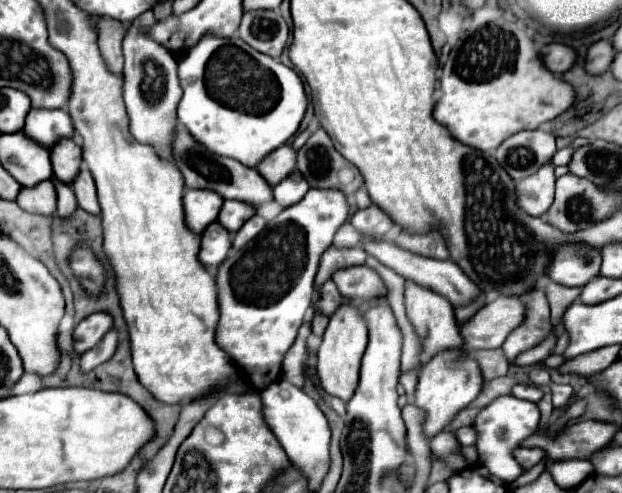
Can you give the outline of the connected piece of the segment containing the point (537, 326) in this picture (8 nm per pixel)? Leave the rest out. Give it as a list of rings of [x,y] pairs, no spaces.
[[[536,287],[534,291],[526,293],[524,303],[528,307],[526,321],[520,327],[516,327],[502,345],[502,351],[510,365],[514,365],[514,359],[522,351],[536,347],[536,343],[542,343],[542,339],[550,335],[550,307],[544,289]]]

